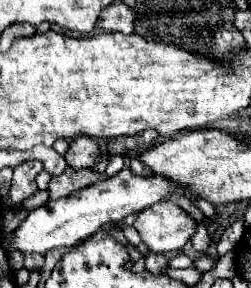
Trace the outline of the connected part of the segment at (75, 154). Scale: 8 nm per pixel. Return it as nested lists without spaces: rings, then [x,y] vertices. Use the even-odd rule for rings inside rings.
[[[75,138],[69,144],[69,152],[65,154],[65,160],[71,168],[91,168],[101,158],[101,148],[97,140],[93,138]]]

